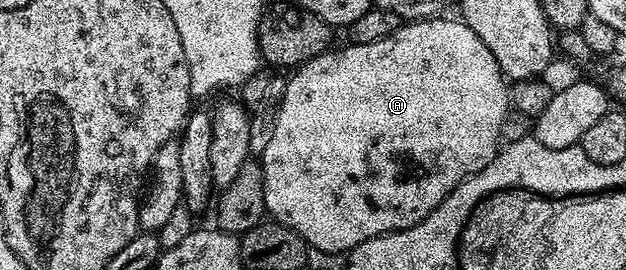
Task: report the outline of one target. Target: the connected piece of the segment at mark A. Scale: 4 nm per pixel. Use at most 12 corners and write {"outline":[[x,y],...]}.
{"outline":[[447,18],[290,73],[266,215],[319,252],[425,219],[509,84]]}

